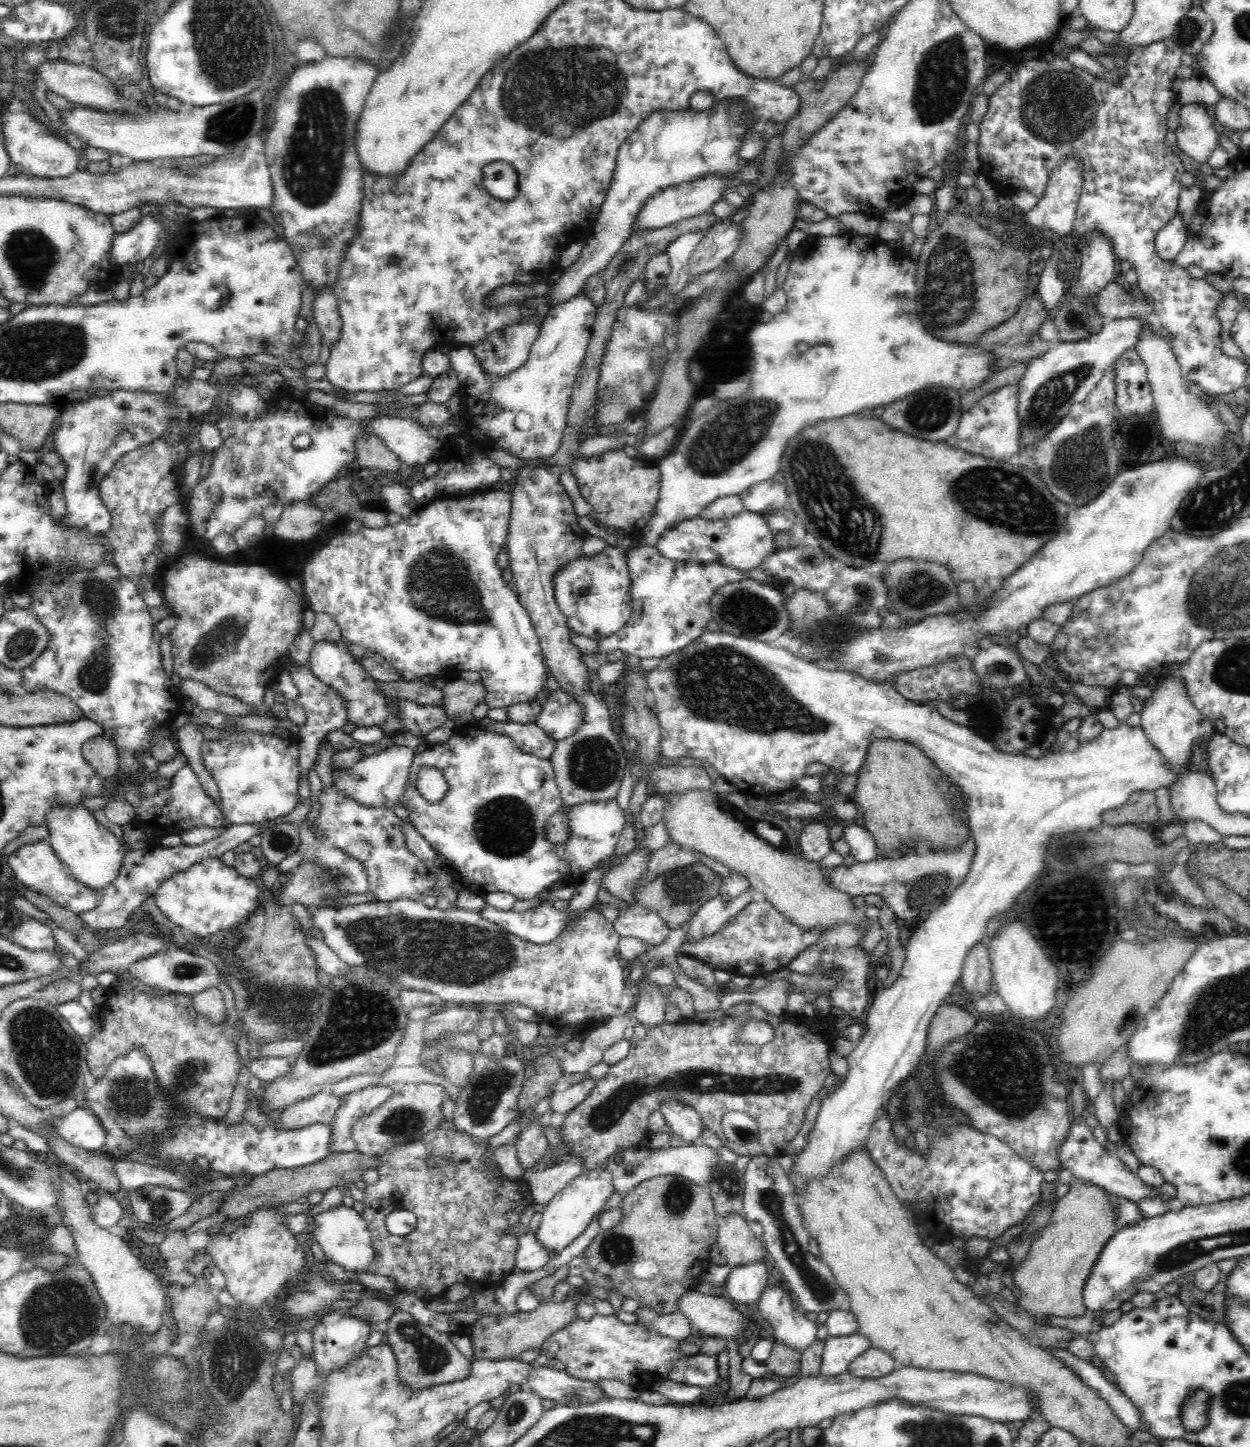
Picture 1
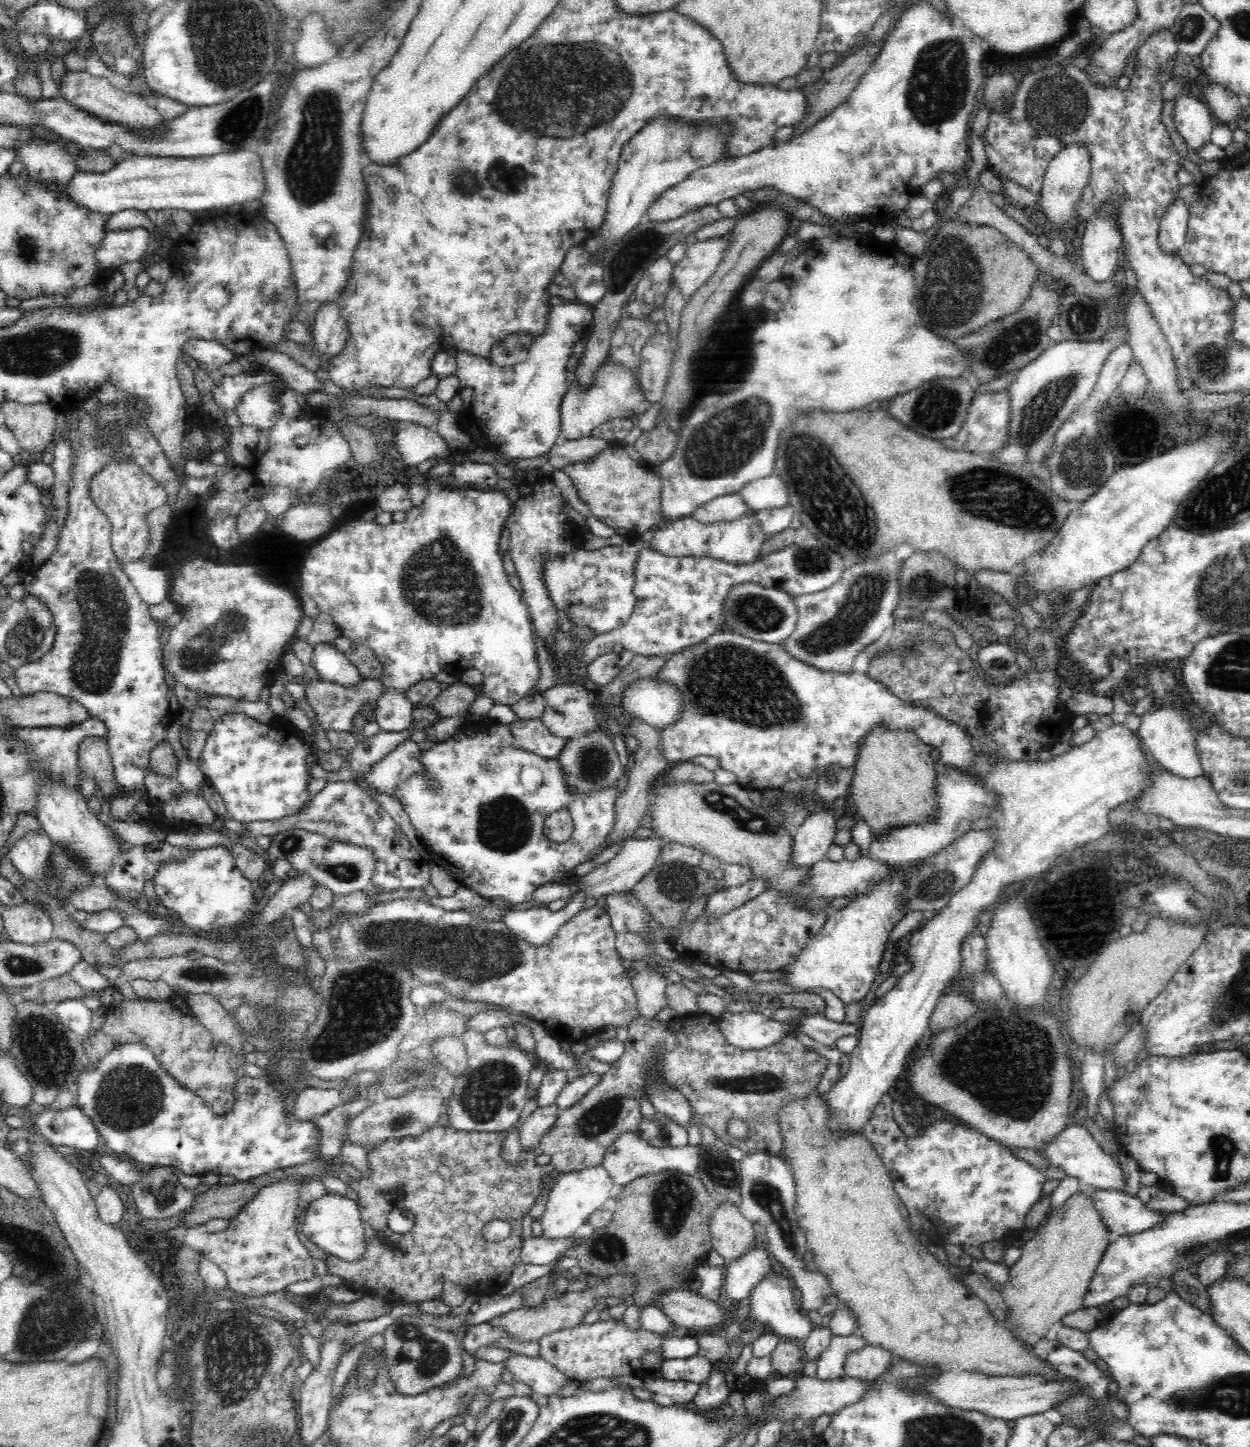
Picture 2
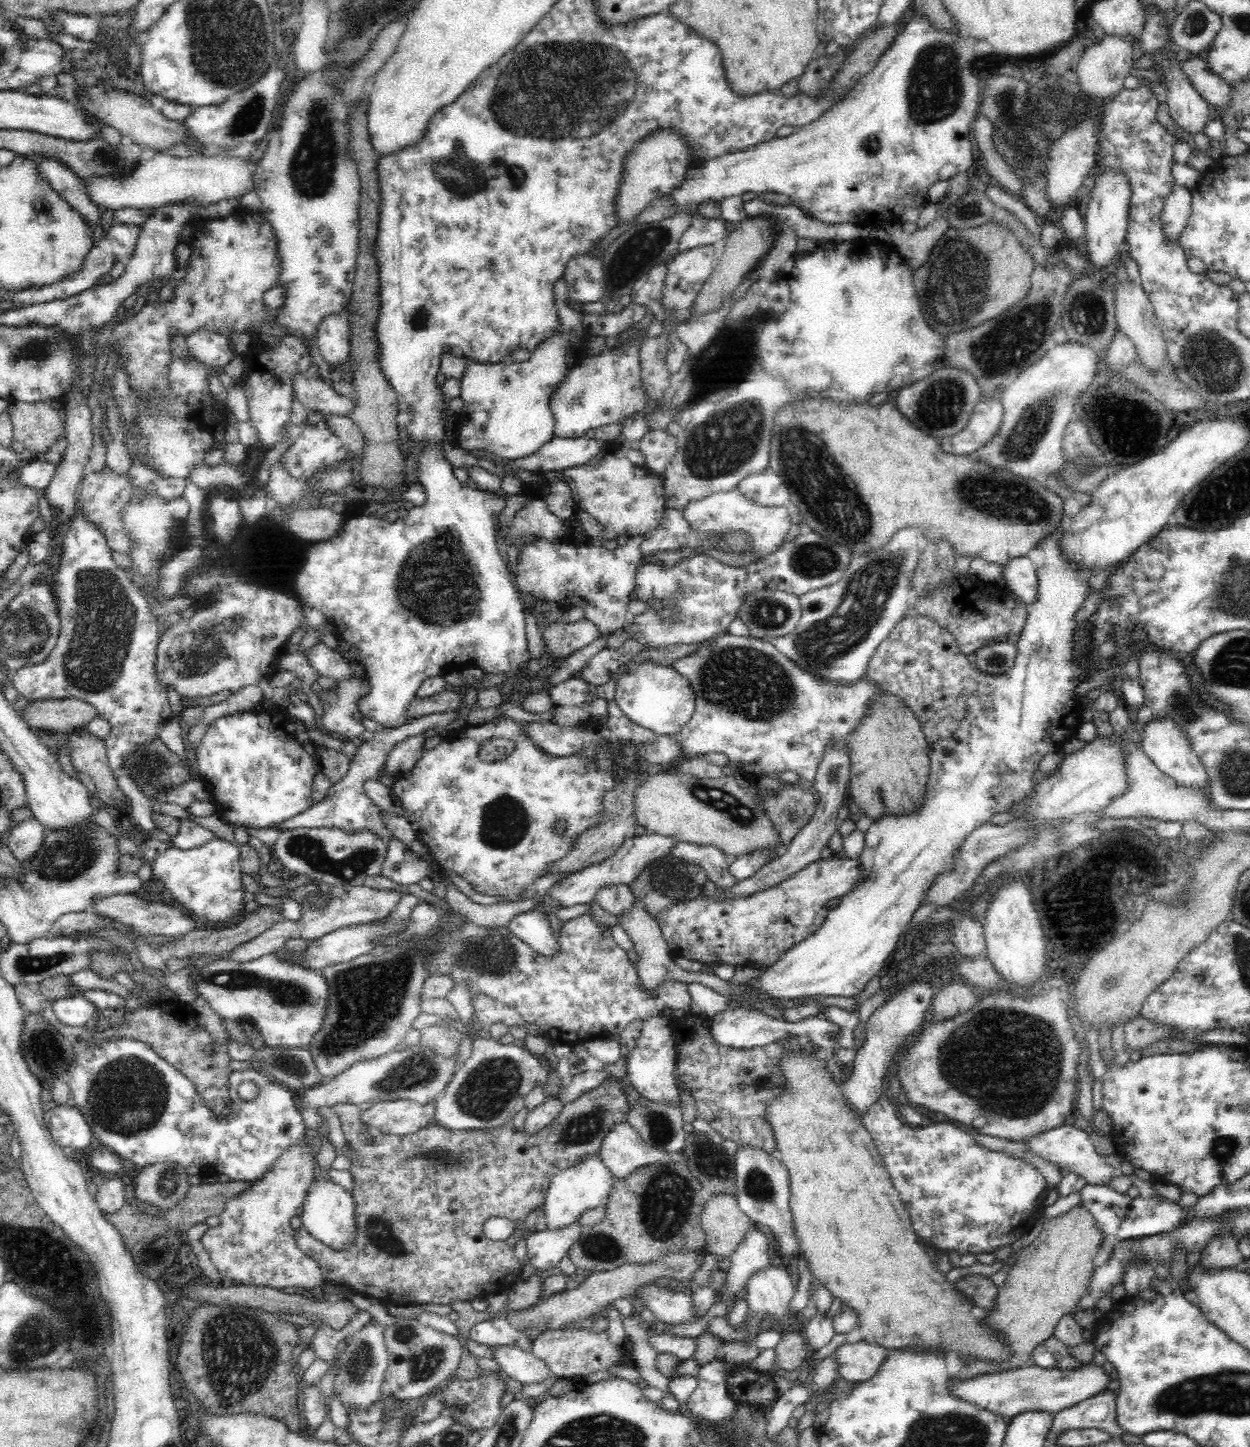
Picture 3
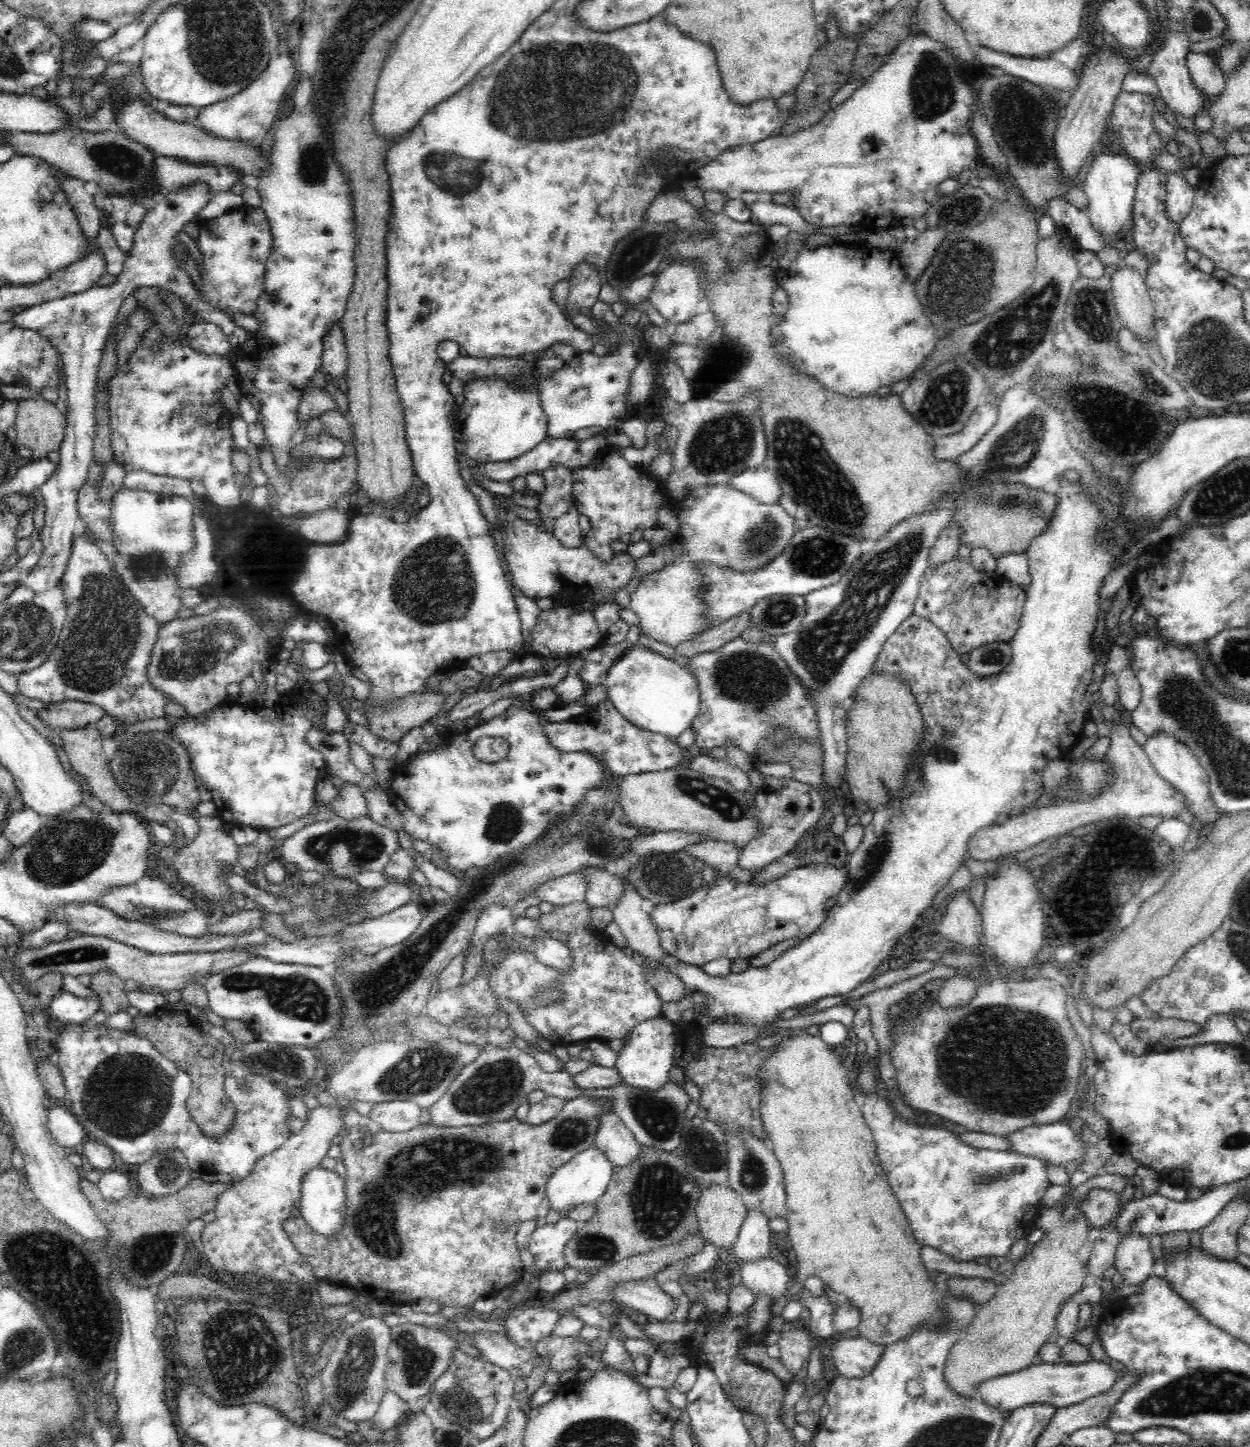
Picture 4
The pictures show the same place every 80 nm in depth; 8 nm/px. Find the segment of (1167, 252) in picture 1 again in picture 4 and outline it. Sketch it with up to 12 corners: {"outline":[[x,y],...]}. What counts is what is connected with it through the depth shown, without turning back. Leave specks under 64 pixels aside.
{"outline":[[1168,173],[1164,207],[1179,226],[1193,206],[1196,190],[1182,175]]}

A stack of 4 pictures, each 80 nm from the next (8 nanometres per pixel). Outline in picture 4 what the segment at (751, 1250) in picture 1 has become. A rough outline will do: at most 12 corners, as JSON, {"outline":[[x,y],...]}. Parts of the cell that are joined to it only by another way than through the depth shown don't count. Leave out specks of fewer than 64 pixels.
{"outline":[[730,1186],[702,1187],[704,1244],[732,1251],[748,1214]]}

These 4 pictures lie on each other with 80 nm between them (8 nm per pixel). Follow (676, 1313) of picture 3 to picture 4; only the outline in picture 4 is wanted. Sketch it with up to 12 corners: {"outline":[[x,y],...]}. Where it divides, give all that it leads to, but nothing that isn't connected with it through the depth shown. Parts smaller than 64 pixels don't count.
{"outline":[[652,1278],[613,1288],[613,1300],[666,1321],[678,1304]]}

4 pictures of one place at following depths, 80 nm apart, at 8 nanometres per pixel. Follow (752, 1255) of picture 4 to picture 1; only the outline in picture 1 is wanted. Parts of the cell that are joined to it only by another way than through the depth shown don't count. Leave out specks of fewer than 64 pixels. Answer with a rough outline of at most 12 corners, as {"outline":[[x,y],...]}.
{"outline":[[760,1261],[730,1268],[726,1296],[734,1304],[754,1304],[768,1285]]}

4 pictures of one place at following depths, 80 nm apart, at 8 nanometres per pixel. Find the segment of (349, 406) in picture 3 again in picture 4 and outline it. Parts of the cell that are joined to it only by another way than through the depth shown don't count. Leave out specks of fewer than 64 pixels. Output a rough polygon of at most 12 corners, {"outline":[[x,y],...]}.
{"outline":[[310,380],[302,388],[298,414],[302,420],[339,411],[324,387]]}

